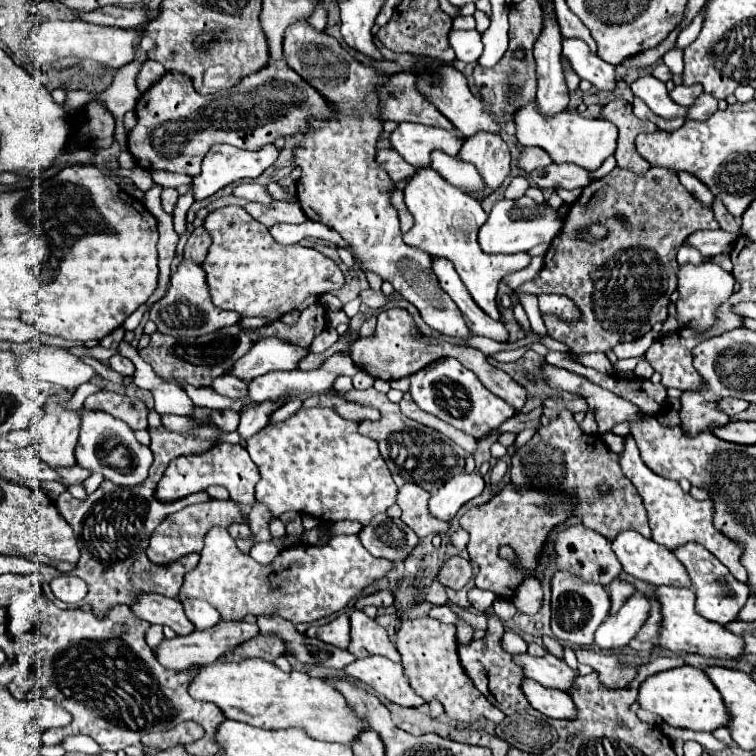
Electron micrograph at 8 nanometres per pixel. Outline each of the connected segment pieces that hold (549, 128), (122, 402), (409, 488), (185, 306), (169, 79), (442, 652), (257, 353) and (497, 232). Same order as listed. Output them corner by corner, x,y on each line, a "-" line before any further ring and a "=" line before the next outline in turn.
530,101
514,111
516,137
524,147
542,147
554,163
574,163
586,171
596,171
606,157
616,151
618,129
606,119
586,119
578,113
562,111
552,117
544,117
538,111
536,101
=
100,391
90,395
84,401
86,409
102,409
118,419
122,419
124,423
128,423
130,429
148,429
146,423
146,415
148,415
148,407
128,395
118,395
118,393
108,393
108,391
=
404,483
398,489
398,505
402,509
402,521
414,529
414,533
422,539
430,533
444,533
448,531
448,523
438,521
428,511
428,497
430,493
414,483
=
190,259
180,261
180,265
176,267
176,273
172,275
168,293
164,295
164,299
156,301
150,307
150,321
156,323
158,331
166,333
166,335
174,335
174,337
206,335
206,333
218,331
222,327
236,325
240,319
242,319
240,313
222,311
212,303
210,293
208,293
208,285
206,285
206,273
198,263
194,263
=
284,59
270,61
260,71
246,75
238,85
206,97
194,91
188,77
168,71
142,93
134,113
138,123
128,133
128,151
138,167
186,173
190,177
200,173
202,159
212,145
228,143
258,151
278,137
304,133
310,117
334,117
322,95
294,73
=
406,619
402,621
396,633
396,649
402,655
404,675
408,677
412,689
426,701
438,699
446,715
452,721
472,723
478,719
490,719
500,723
504,719
502,711
496,709
474,685
472,679
466,675
460,657
458,657
458,643
456,643
456,627
440,623
436,619
=
262,337
250,353
234,363
230,371
238,379
252,381
258,375
266,375
270,371
292,371
310,355
310,349
302,349
292,345
290,341
278,337
=
520,197
516,201
502,199
494,205
488,221
478,233
478,243
484,253
526,253
540,243
550,243
554,237
562,235
564,219
548,203
536,203
530,197

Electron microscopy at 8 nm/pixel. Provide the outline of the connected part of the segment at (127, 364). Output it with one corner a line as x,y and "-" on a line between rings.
116,353
112,359
110,359
110,367
114,369
114,371
118,371
120,375
134,375
134,363
130,361
130,359
126,359
126,357
122,357
120,353

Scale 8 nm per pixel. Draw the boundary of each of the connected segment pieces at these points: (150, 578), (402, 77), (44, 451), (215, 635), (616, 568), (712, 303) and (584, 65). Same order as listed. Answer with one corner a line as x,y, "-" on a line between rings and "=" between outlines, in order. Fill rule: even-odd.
164,425
156,429
148,429
152,443
150,449
154,453
154,463
150,467
150,475
144,483
136,487
120,487
110,481
104,481
94,493
86,495
86,499
76,499
68,491
56,499
56,509
58,513
70,523
74,529
78,547
82,551
82,557
78,561
78,567
72,571
76,577
84,579
88,585
88,595
82,599
82,605
92,605
96,613
106,611
110,605
132,605
134,599
140,593
158,593
164,597
178,597
178,591
182,587
184,573
194,569
200,561
200,557
194,553
190,557
182,557
182,561
176,561
174,565
158,567
146,557
146,545
152,535
152,531
158,527
158,523
164,521
166,515
175,513
188,507
188,505
204,503
210,497
206,491
199,492
198,495
191,494
172,503
162,503
154,497
156,485
162,479
168,463
174,457
180,455
198,455
206,453
208,449
214,447
214,441
210,439
200,439
194,435
184,435
184,433
174,433
166,429
-
138,553
140,553
140,577
138,577
=
396,73
390,77
390,83
386,87
380,89
380,117
386,121
412,121
412,123
422,123
422,125
432,125
432,127
446,127
446,129
454,129
450,127
450,121
446,121
446,117
442,117
442,113
418,91
416,81
414,81
414,73
=
56,397
50,399
44,419
36,425
38,457
52,469
76,465
74,447
80,433
80,417
76,411
66,409
=
220,621
218,625
214,625
210,629
194,631
192,635
186,635
186,637
164,639
156,647
156,655
158,655
158,661
162,661
162,665
166,669
188,669
190,665
214,663
218,657
222,657
222,653
226,653
228,649
232,649
232,647
240,645
242,641
248,641
256,635
258,635
258,625
254,625
254,623
250,625
244,621
=
574,525
574,527
566,527
566,529
558,529
556,543
554,543
556,563
558,563
558,567
562,571
578,573
580,577
586,577
586,581
594,581
594,583
600,583
600,585
608,588
610,581
616,579
620,575
620,571
622,571
622,565
616,559
616,555
614,555
610,545
612,543
604,535
592,531
592,529
584,527
584,525
=
704,259
702,265
682,265
678,269
678,323
680,327
692,327
698,331
706,331
710,325
714,325
714,313
718,311
718,305
726,301
732,295
734,277
726,273
722,267
712,263
710,259
=
564,39
564,57
580,79
590,81
594,87
610,91
616,83
616,67
602,61
582,39

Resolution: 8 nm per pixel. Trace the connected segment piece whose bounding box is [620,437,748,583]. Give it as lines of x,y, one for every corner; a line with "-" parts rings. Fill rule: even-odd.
626,437
626,449
620,457
620,465
622,465
624,475
634,483
634,487
638,489
638,493
644,501
648,521
650,521
650,529
652,529
652,539
658,545
664,545
666,549
674,551
674,549
682,547
684,543
700,543
712,555
716,555
740,583
748,583
748,573
746,573
744,565
740,563
744,547
738,541
732,541
730,537
726,537
722,531
718,531
714,527
714,523
712,523
714,501
712,499
698,501
690,493
684,493
678,485
678,481
664,479
664,477
658,477
656,473
650,473
650,469
646,469
644,461
640,459
638,447
636,447
632,437

